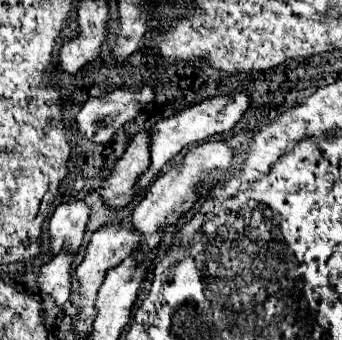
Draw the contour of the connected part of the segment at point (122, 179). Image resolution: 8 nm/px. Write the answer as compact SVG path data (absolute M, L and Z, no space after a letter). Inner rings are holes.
M140 131L130 141L126 153L118 159L110 177L102 183L100 197L102 203L116 211L124 209L134 199L134 183L144 169L150 165L150 149L148 149L148 131Z

